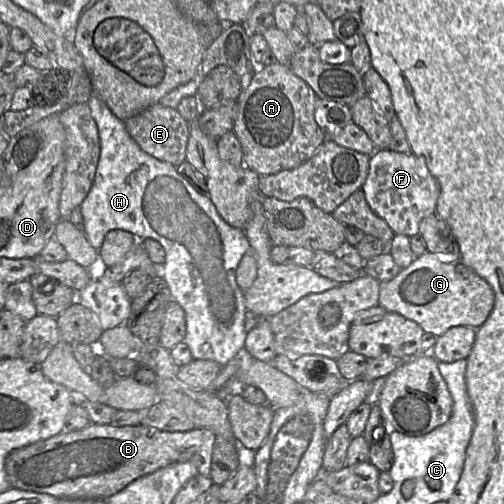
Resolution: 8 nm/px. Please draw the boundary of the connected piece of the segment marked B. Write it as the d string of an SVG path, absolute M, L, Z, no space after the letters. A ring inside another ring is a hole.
M90 424L77 431L63 431L53 437L11 451L5 470L11 487L46 493L57 499L105 499L134 480L170 464L188 462L193 454L202 457L198 474L209 477L216 434L207 428L168 432L144 425L114 426Z

